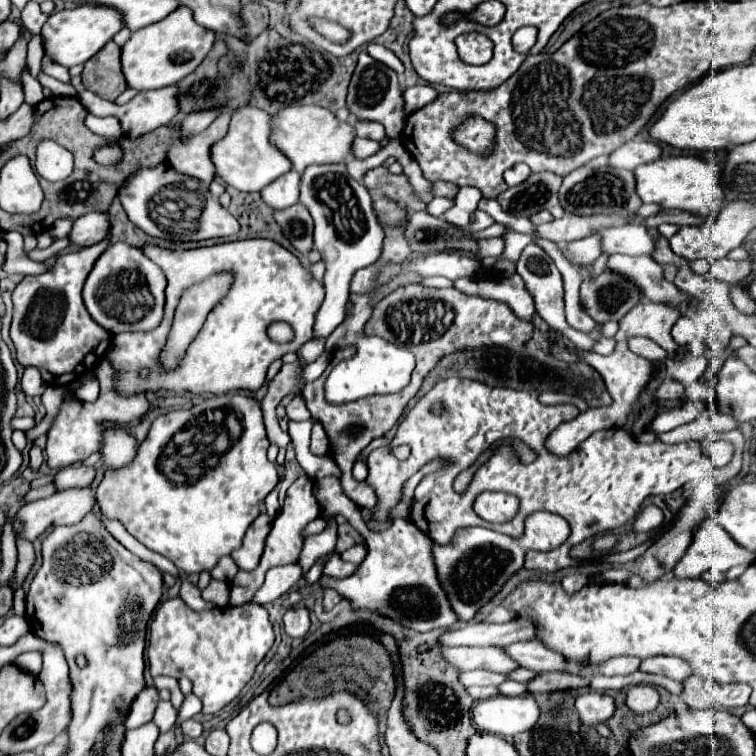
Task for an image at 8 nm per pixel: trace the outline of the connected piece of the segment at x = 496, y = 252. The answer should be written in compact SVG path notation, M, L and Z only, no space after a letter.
M501 236L483 239L479 241L479 252L474 254L476 259L487 256L499 256L504 251L504 241Z

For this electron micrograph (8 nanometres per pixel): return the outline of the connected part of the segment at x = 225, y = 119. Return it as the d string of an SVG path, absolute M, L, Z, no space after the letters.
M221 112L209 128L189 138L187 144L181 142L179 128L173 128L175 144L167 154L167 162L177 172L211 184L215 178L215 164L211 162L211 146L219 142L223 134L227 134L227 128L229 128L229 112Z

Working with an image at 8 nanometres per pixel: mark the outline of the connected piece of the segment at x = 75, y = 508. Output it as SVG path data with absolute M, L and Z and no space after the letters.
M91 486L87 488L67 488L49 498L41 498L29 502L19 510L13 518L15 534L23 534L27 540L35 542L35 538L47 528L55 528L61 524L77 524L83 516L93 512L97 498Z

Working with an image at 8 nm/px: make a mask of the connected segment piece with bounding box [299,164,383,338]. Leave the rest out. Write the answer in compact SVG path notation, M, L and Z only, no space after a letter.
M345 164L309 166L301 174L301 196L299 202L311 212L315 222L315 248L323 254L327 266L325 290L327 296L315 318L315 338L327 338L345 318L345 304L349 294L349 282L355 270L373 264L383 246L383 230L375 222L369 190L353 180Z

